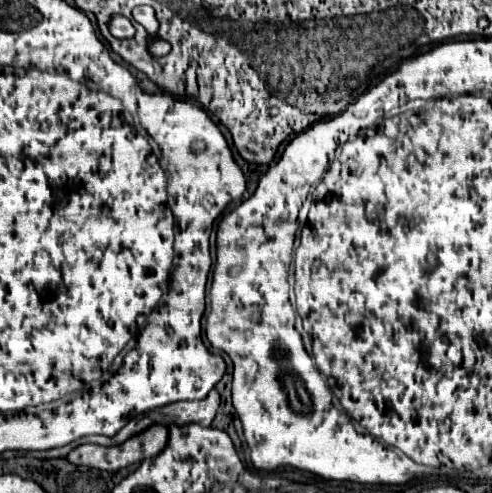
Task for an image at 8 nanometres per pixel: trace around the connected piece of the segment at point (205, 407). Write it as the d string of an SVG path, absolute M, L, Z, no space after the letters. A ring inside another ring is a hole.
M213 389L205 399L201 401L177 401L171 405L163 405L159 409L135 415L117 435L113 437L83 437L83 443L99 443L99 445L119 445L123 441L127 441L129 437L133 437L135 433L147 429L149 425L155 423L163 423L163 425L185 425L191 421L197 421L201 425L211 425L211 421L215 419L215 413L219 409L219 393Z

